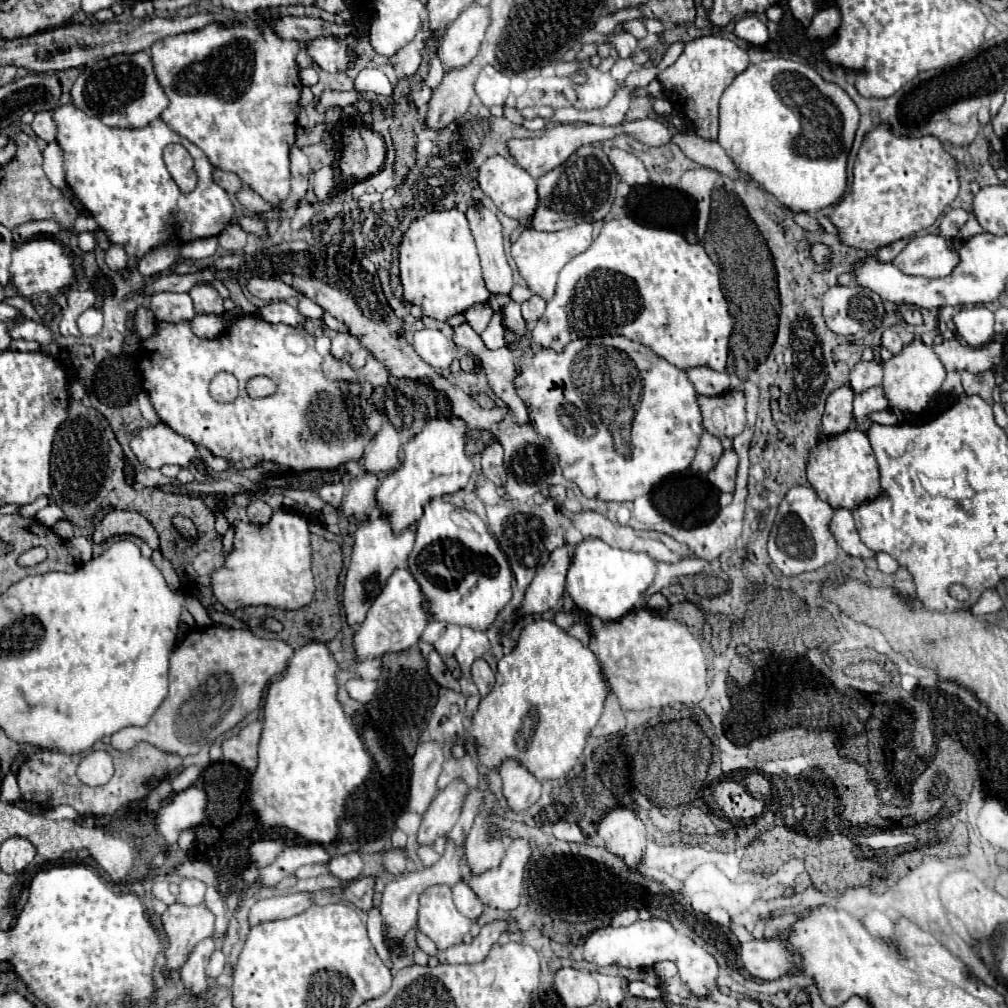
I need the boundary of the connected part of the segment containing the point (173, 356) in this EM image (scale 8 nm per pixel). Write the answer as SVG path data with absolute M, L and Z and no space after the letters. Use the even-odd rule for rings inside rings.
M251 315L251 333L245 333L245 323L243 323L245 319L247 317L239 317L237 325L229 327L225 333L221 333L215 339L199 339L191 331L191 321L187 321L187 323L163 323L163 321L159 321L159 327L155 327L155 333L149 339L141 341L141 349L137 353L137 365L139 365L141 379L143 379L143 391L151 397L151 403L153 403L157 415L161 417L161 421L167 427L171 427L175 433L179 433L181 437L189 439L197 447L209 449L215 457L223 457L233 469L251 469L251 467L257 467L261 463L275 463L275 465L281 465L281 467L287 467L287 469L293 469L293 471L313 471L313 469L317 469L317 471L331 471L331 469L339 469L339 467L347 465L349 461L361 461L365 447L369 445L371 439L375 439L375 435L385 427L385 423L393 425L395 429L403 427L403 409L399 407L399 403L395 399L385 395L379 401L373 401L371 397L363 397L365 393L363 393L361 383L357 383L357 381L331 381L331 379L325 377L325 373L321 369L323 357L315 351L315 337L309 335L305 331L305 327L293 327L293 325L285 325L285 323L267 323L259 315ZM221 371L233 373L237 377L237 381L239 381L239 397L233 403L217 403L213 399L205 399L209 381ZM255 375L265 375L265 377L269 377L271 381L277 383L277 393L271 399L249 399L249 395L245 391L245 385Z

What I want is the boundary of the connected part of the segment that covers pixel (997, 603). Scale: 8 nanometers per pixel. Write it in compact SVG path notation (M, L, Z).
M987 589L979 601L973 605L973 613L975 615L987 615L987 613L995 613L1003 607L1003 599L999 597L999 593L995 589Z

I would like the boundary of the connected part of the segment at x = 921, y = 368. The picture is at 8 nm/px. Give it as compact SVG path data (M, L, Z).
M915 337L909 345L901 349L901 353L893 355L889 361L885 361L885 377L883 377L883 389L887 393L887 399L891 407L897 407L901 411L919 413L927 407L929 399L941 389L941 383L945 381L947 369L943 367L939 355L931 349L931 345L925 345L919 337Z

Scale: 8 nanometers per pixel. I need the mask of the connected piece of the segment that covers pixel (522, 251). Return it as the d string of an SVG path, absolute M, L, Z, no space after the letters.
M579 223L571 229L563 229L563 231L555 231L555 233L541 233L541 231L535 231L535 229L525 229L519 235L519 239L513 243L511 255L513 255L513 259L519 267L521 277L527 281L531 293L541 295L545 301L549 301L553 297L559 271L575 255L587 251L587 247L591 243L593 243L593 237L591 237L591 225L589 223Z

